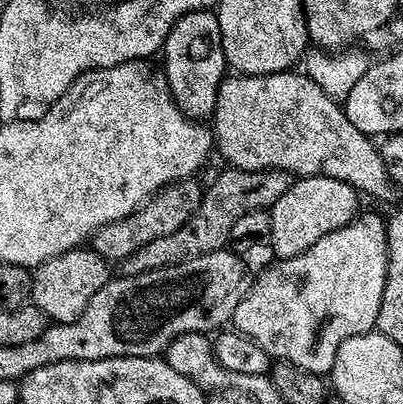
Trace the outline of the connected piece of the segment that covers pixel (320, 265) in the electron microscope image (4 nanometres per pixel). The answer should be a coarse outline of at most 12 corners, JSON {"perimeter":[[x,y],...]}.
{"perimeter":[[387,220],[276,259],[233,309],[276,361],[330,373],[379,323]]}

